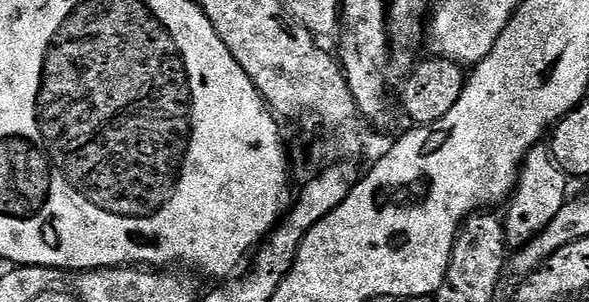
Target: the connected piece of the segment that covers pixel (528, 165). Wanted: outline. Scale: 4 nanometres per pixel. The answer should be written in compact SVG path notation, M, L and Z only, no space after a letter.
M539 142L530 148L520 168L511 199L513 202L503 219L506 243L511 249L517 250L526 245L554 220L568 200L568 183L569 177L555 162L549 143Z

